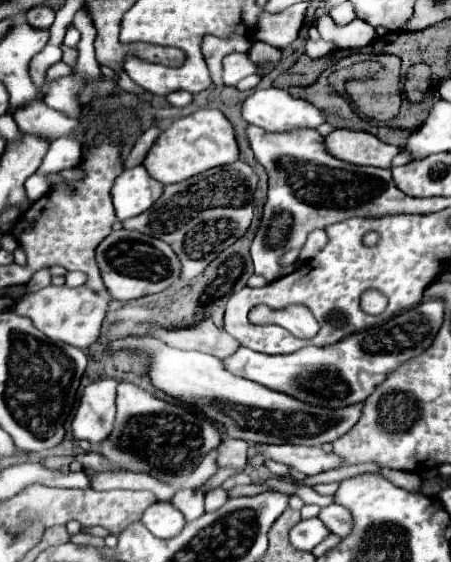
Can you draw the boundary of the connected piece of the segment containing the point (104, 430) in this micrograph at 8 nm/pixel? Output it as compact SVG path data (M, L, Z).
M115 379L93 381L85 387L79 407L71 421L71 433L75 441L89 441L91 445L103 443L115 421Z

